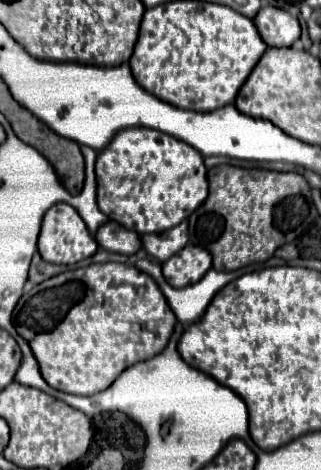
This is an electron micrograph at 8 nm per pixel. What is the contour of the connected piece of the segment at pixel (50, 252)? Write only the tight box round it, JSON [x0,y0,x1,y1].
[38,203,98,265]

